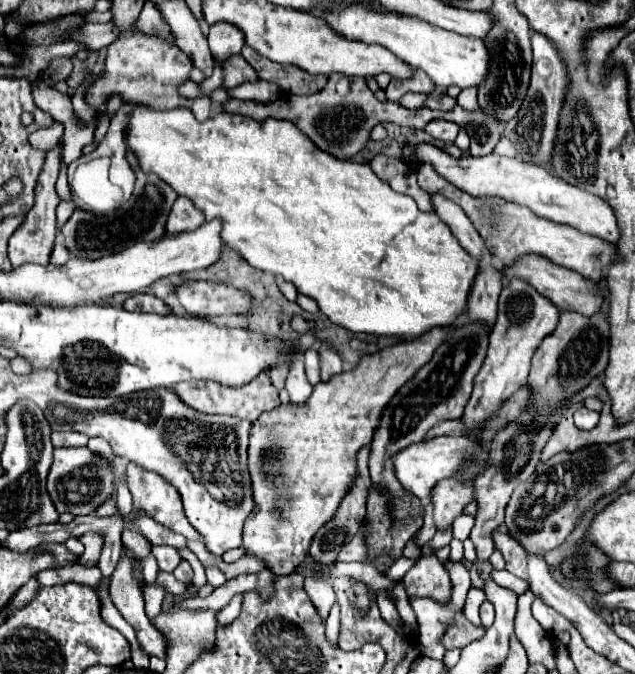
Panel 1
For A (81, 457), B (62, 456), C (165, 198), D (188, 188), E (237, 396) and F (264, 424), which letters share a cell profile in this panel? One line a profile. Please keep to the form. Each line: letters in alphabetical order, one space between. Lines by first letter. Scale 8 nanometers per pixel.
A B
C
D
E
F

